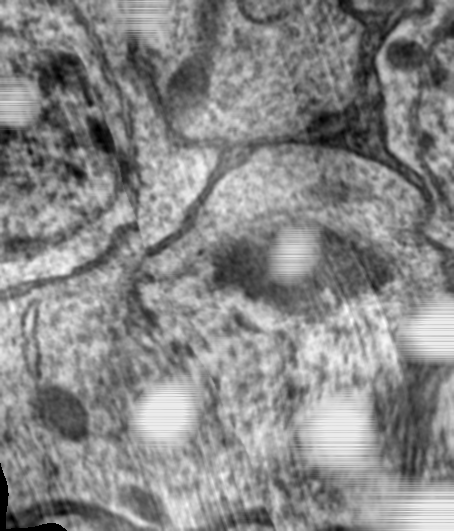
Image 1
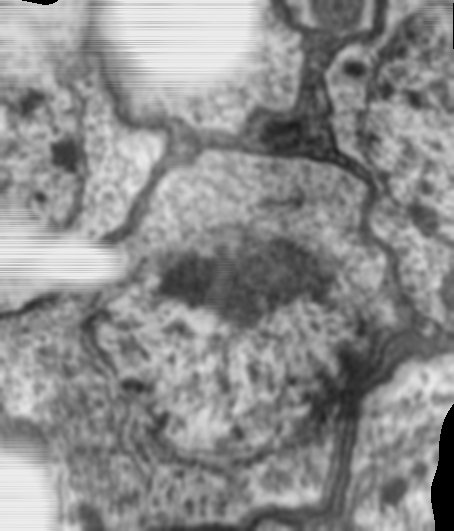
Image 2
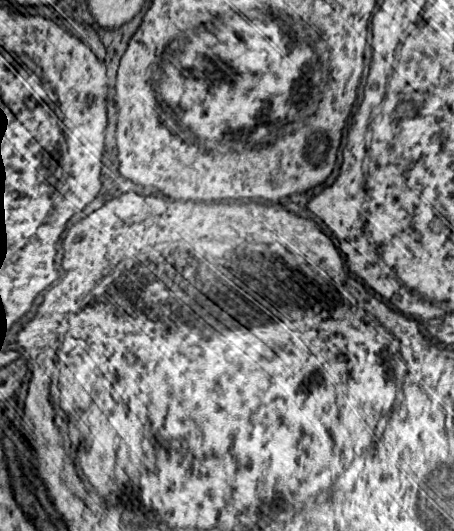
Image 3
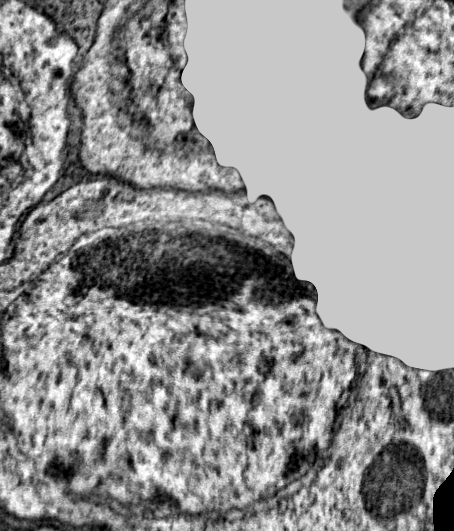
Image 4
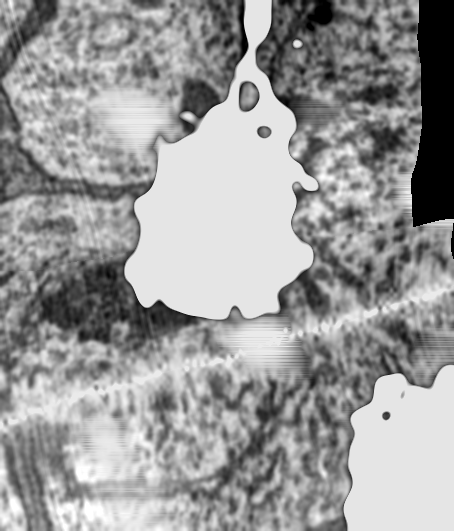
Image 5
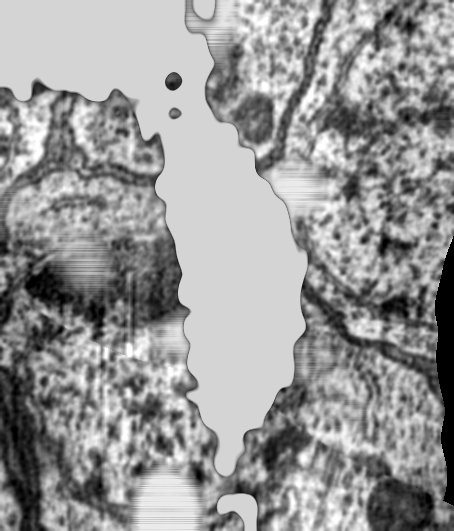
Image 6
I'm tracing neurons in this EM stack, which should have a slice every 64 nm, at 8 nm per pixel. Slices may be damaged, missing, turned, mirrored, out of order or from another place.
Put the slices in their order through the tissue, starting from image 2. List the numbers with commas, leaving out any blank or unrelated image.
2, 1, 5, 6, 3, 4

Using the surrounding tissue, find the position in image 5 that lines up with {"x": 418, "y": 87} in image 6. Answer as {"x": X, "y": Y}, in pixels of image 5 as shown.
{"x": 350, "y": 74}

